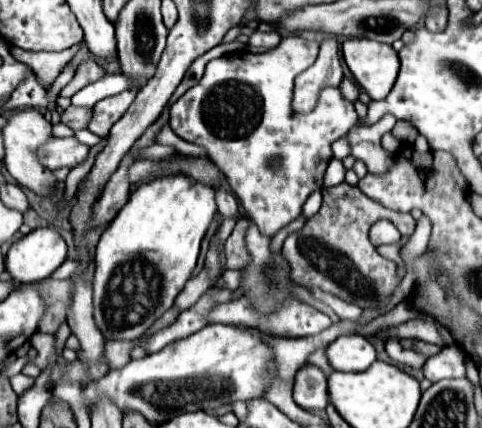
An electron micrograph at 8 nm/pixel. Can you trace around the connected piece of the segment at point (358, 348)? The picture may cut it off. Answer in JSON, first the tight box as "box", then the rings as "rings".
{"box":[327,334,377,372],"rings":[[[351,334],[339,336],[335,342],[331,342],[327,348],[327,358],[333,370],[363,372],[377,360],[377,352],[367,338]]]}

